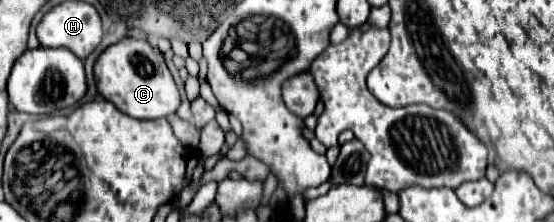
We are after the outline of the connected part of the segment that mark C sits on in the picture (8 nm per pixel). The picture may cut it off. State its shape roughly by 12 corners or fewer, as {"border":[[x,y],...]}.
{"border":[[146,39],[94,63],[98,93],[134,119],[176,113],[178,87]]}

